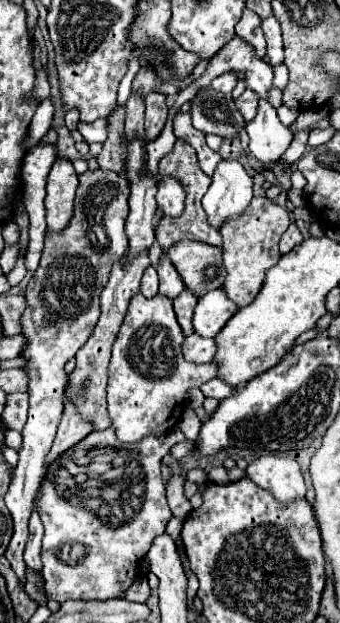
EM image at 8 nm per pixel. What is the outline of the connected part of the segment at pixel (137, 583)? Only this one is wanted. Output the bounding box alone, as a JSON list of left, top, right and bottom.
[124,576,150,600]

